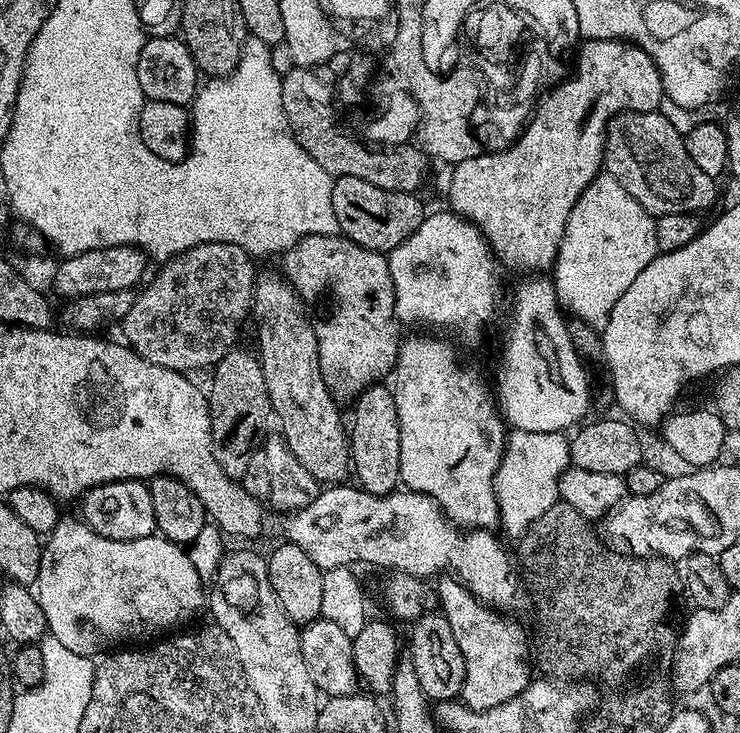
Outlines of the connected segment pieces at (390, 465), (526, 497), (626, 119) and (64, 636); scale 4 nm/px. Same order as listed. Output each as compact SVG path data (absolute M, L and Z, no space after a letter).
M374 384L360 394L355 404L356 421L350 424L351 471L355 483L372 495L388 496L401 487L400 427L391 387Z
M513 431L507 437L504 459L496 472L496 501L500 506L499 523L513 538L524 535L525 530L544 514L560 495L560 476L570 467L570 440L563 431L558 432L522 432Z
M660 110L617 116L606 133L603 167L607 175L620 182L630 198L641 202L657 200L660 212L701 214L716 200L717 181L690 162L683 135L670 126Z
M81 528L74 529L72 536L56 534L51 537L52 545L41 551L40 573L36 575L34 588L46 614L50 635L58 638L66 650L96 658L109 650L131 645L128 644L131 640L144 640L159 632L171 633L176 630L171 628L186 623L203 606L206 586L198 578L194 562L190 562L187 551L181 545L159 534L115 540L98 534L92 528Z

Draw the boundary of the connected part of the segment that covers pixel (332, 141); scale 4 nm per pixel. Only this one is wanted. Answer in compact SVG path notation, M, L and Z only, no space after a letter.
M292 66L287 73L283 73L280 85L282 86L282 110L286 110L288 126L296 141L326 170L332 177L349 176L350 178L362 178L366 182L374 182L374 186L382 186L382 190L394 190L395 192L417 191L416 186L420 182L420 171L424 168L423 153L419 147L408 148L400 156L397 164L384 152L376 148L367 148L363 139L355 135L332 128L334 114L330 114L326 87L315 76L313 69L308 66Z

